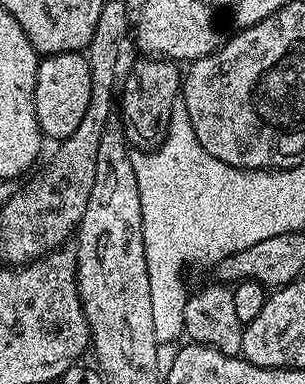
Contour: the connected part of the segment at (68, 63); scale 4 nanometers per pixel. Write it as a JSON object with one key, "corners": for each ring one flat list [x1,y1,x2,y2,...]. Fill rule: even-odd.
{"corners":[[65,52,40,57,35,77,35,111,44,139,62,140,73,136,77,124,85,120,85,108,89,108,90,99,91,81,86,53]]}

